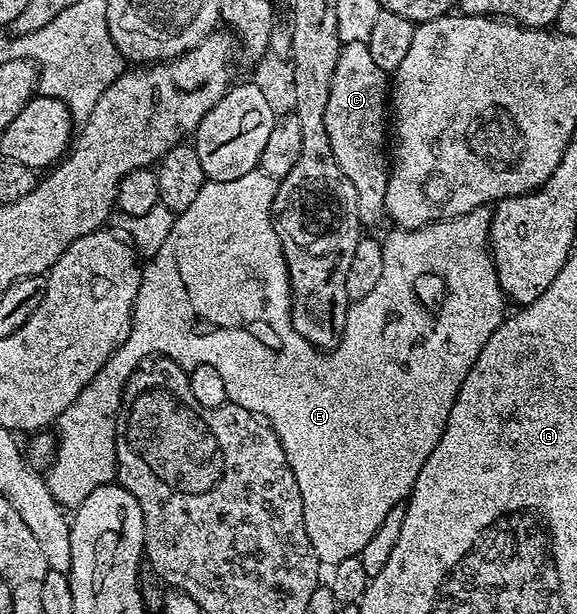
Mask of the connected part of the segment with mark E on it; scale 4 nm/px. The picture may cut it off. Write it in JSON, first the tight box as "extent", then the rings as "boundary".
{"extent":[44,168,508,567],"boundary":[[[261,168],[248,171],[248,175],[240,175],[240,179],[231,181],[206,181],[196,194],[196,199],[174,219],[172,231],[168,231],[168,239],[160,246],[160,251],[145,262],[142,269],[142,282],[134,300],[134,311],[130,318],[130,334],[128,339],[114,354],[96,371],[96,375],[76,395],[76,399],[59,415],[56,422],[56,448],[54,460],[45,470],[44,478],[48,491],[62,507],[77,507],[96,491],[96,487],[111,484],[116,477],[114,459],[114,428],[118,422],[118,410],[122,408],[122,392],[140,363],[159,355],[167,357],[175,364],[189,371],[195,365],[216,367],[220,379],[224,379],[227,398],[233,404],[244,407],[255,417],[266,422],[273,429],[284,447],[284,455],[290,464],[292,475],[296,475],[296,487],[300,487],[300,499],[304,503],[304,527],[308,531],[308,539],[323,566],[333,567],[349,557],[361,555],[368,539],[380,531],[380,523],[384,523],[388,511],[392,507],[403,504],[414,489],[416,475],[420,475],[420,467],[432,455],[432,447],[440,443],[440,435],[444,435],[444,427],[448,423],[448,415],[452,411],[452,403],[456,403],[456,395],[468,379],[468,371],[472,371],[472,363],[476,363],[476,355],[484,351],[484,343],[492,339],[496,327],[504,320],[502,308],[508,305],[502,295],[502,288],[496,279],[494,259],[490,255],[490,214],[489,208],[483,207],[468,211],[462,217],[454,217],[450,221],[437,221],[419,229],[391,228],[387,237],[381,238],[384,251],[384,273],[380,283],[372,290],[372,295],[364,295],[364,299],[353,302],[347,308],[346,322],[340,343],[335,349],[319,351],[302,338],[300,331],[292,323],[290,314],[290,276],[286,260],[282,254],[282,244],[274,230],[274,196],[278,190],[278,181]]]}

